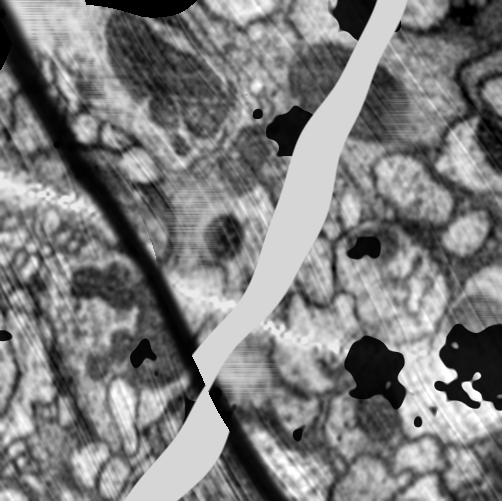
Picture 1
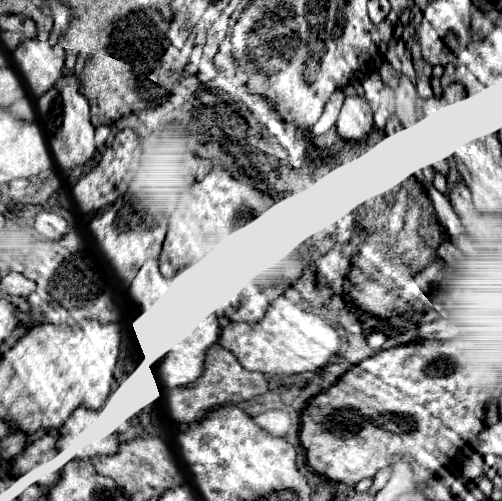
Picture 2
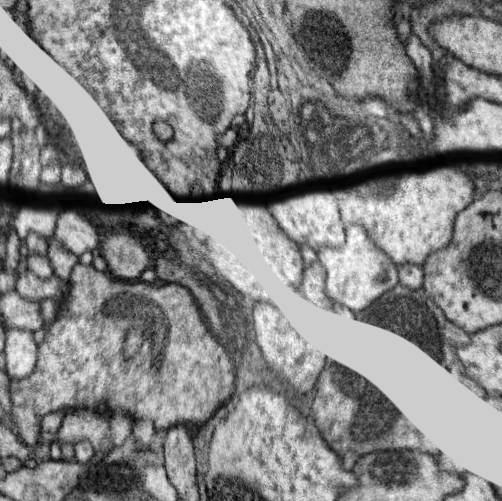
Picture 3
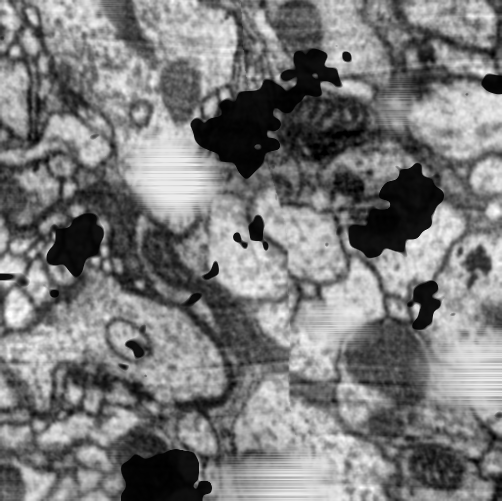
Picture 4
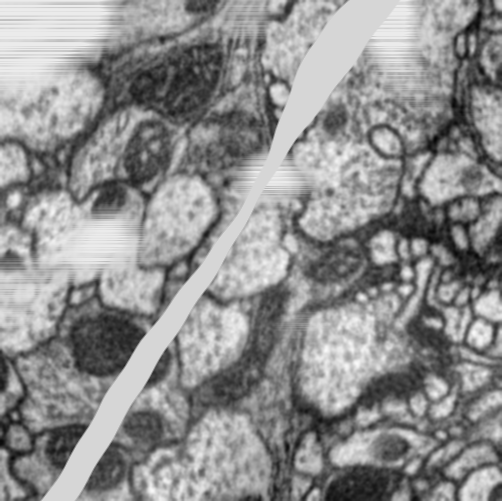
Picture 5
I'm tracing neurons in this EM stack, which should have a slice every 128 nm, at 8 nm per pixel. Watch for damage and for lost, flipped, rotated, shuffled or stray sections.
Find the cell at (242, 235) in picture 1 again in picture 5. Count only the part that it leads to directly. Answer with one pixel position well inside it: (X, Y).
(176, 215)

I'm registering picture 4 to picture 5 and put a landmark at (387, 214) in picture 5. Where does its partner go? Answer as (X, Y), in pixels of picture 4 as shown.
(124, 190)

